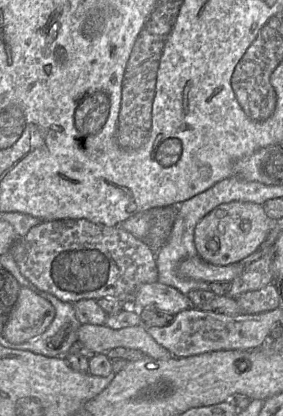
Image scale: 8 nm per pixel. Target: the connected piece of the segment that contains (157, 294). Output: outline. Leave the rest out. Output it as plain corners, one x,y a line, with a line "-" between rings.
159,282
143,284
137,290
131,307
138,310
154,307
172,315
192,308
188,296

